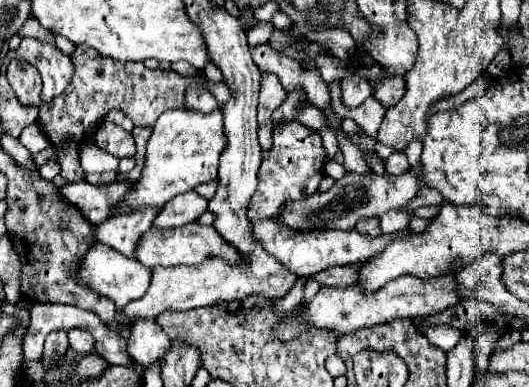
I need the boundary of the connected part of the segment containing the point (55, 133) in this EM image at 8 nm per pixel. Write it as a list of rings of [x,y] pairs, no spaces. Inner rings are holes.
[[[76,46],[72,60],[76,66],[72,82],[58,98],[42,104],[42,114],[38,116],[42,130],[58,148],[60,176],[68,184],[86,178],[76,152],[78,144],[86,138],[84,132],[94,128],[94,122],[102,120],[112,108],[126,112],[136,126],[154,126],[162,112],[172,108],[186,108],[186,90],[190,84],[208,82],[208,90],[218,96],[220,106],[224,106],[232,96],[232,90],[226,82],[210,82],[202,72],[196,76],[182,76],[174,70],[150,70],[142,62],[114,62],[112,58],[102,58],[96,50],[86,50],[86,46]]]

